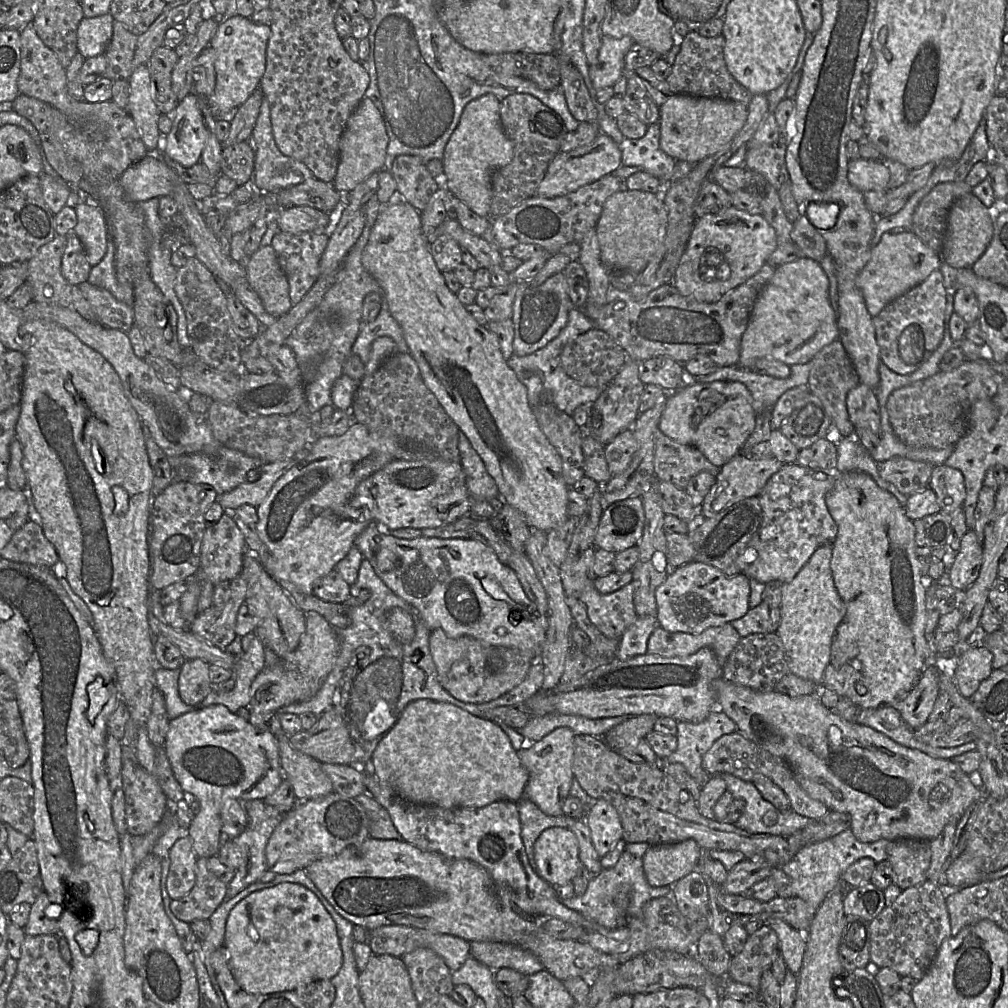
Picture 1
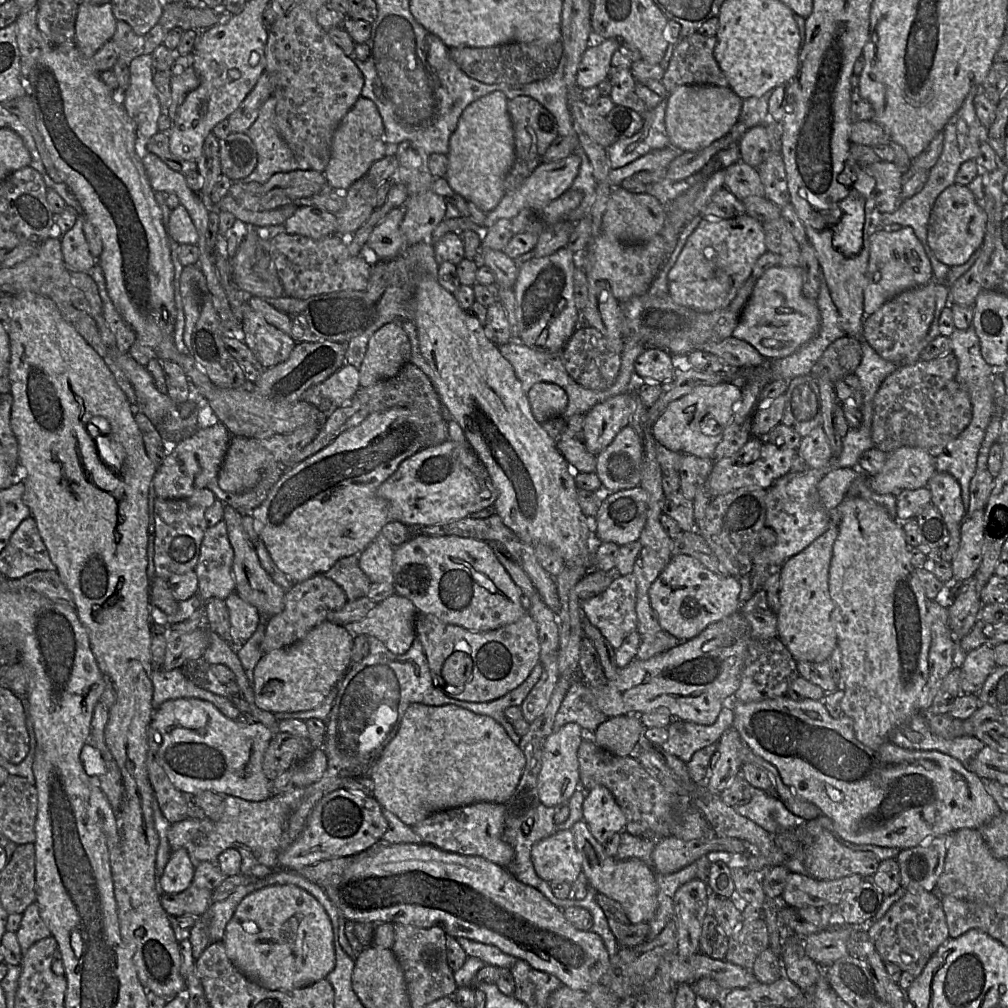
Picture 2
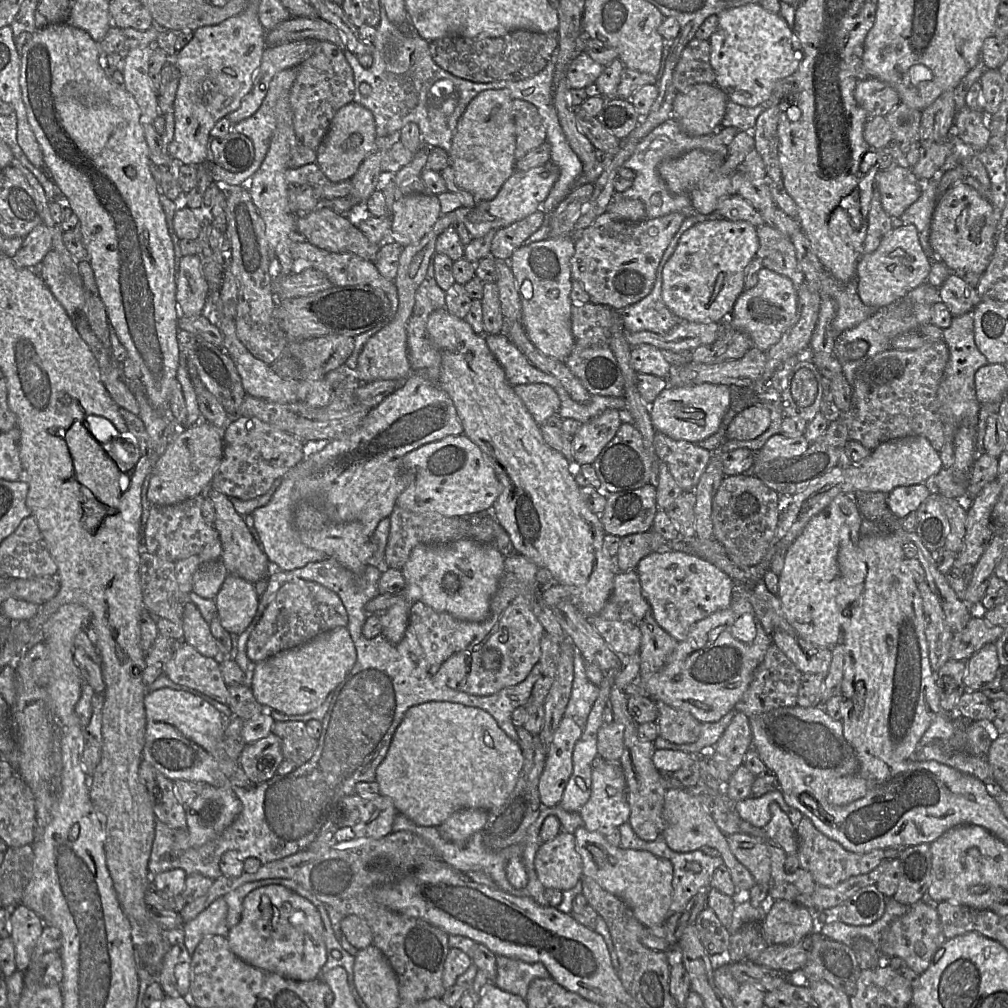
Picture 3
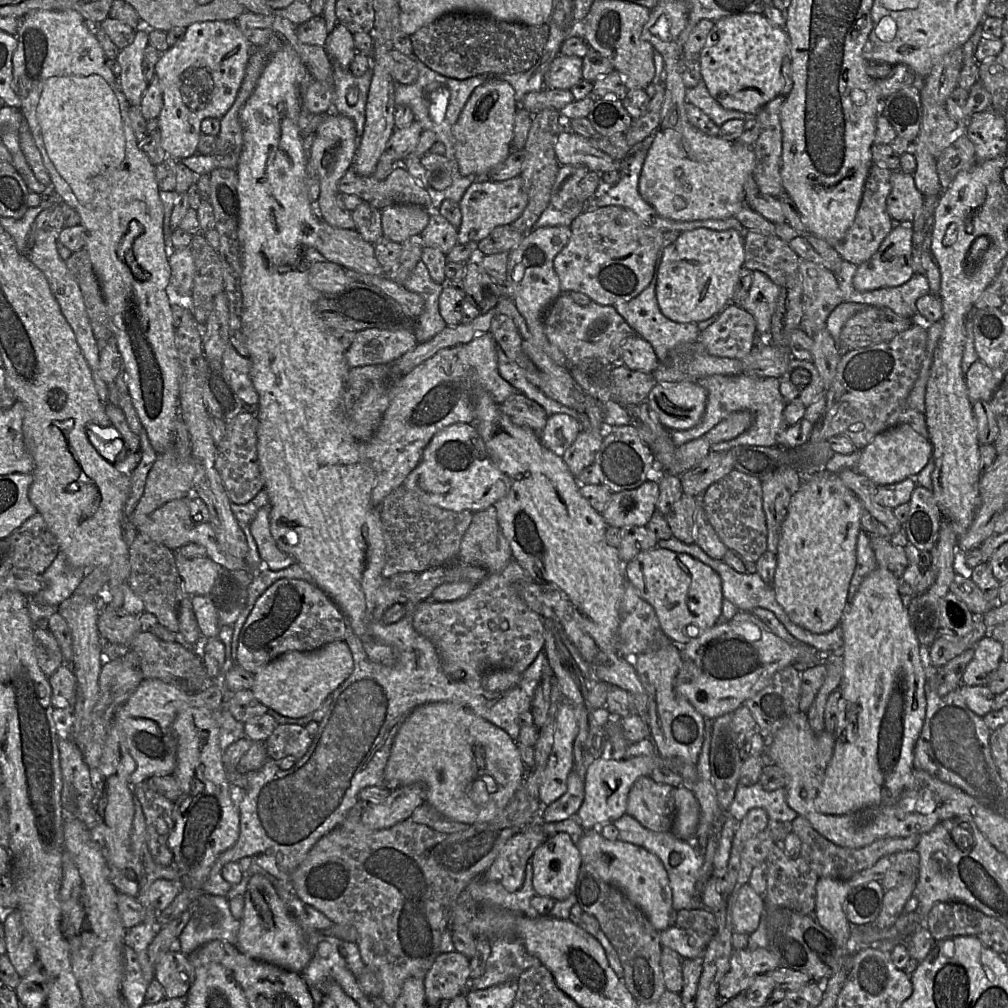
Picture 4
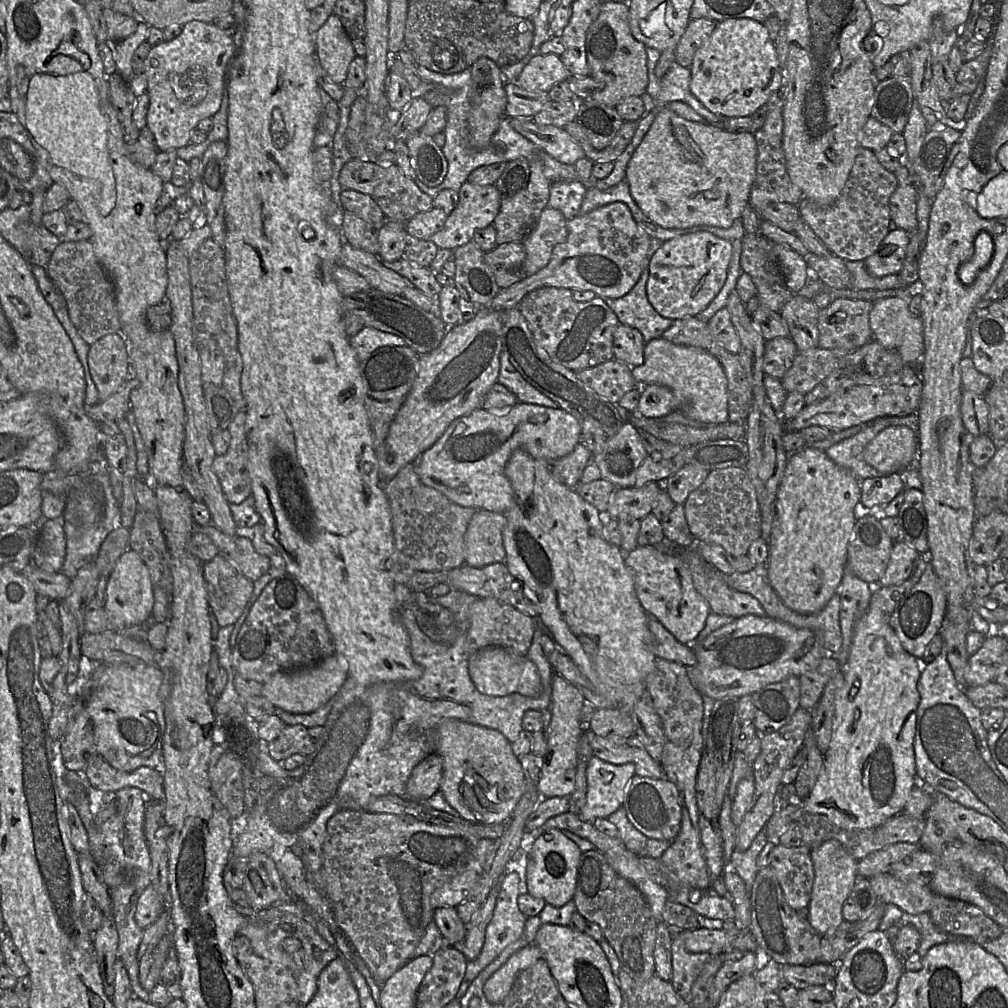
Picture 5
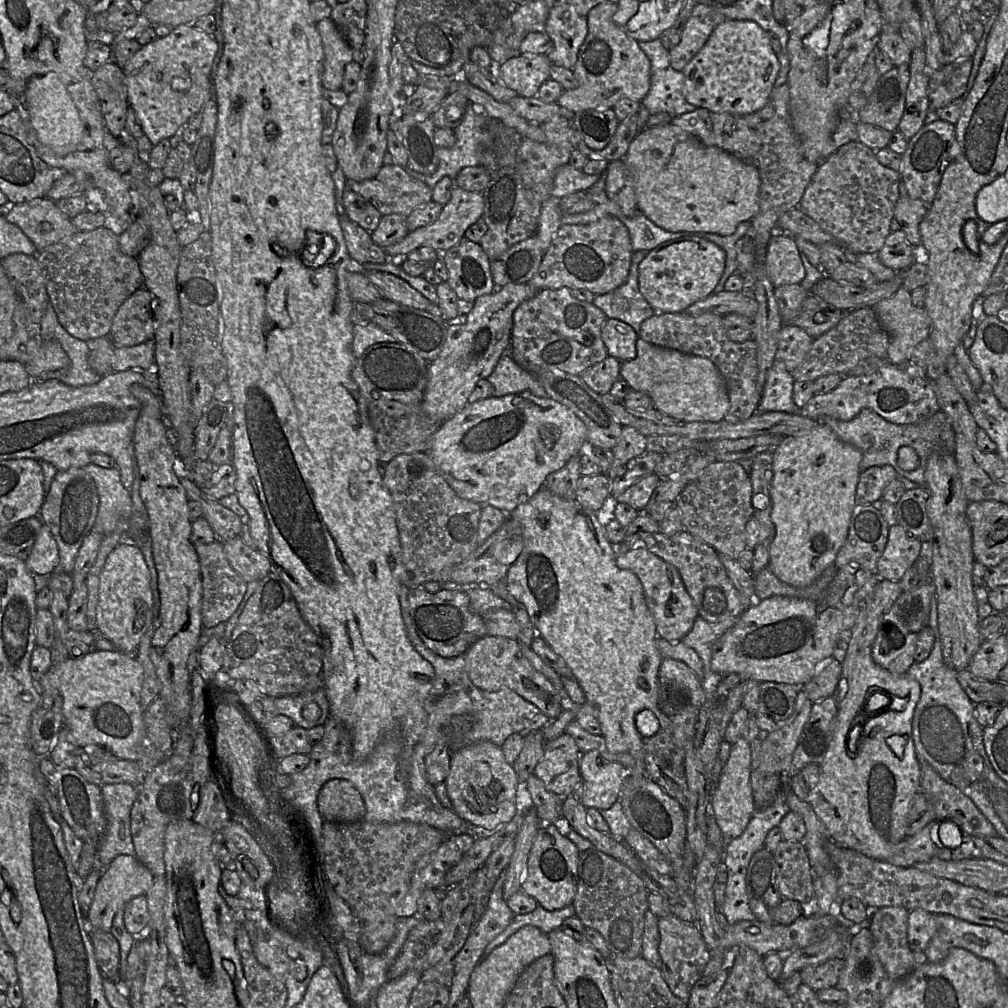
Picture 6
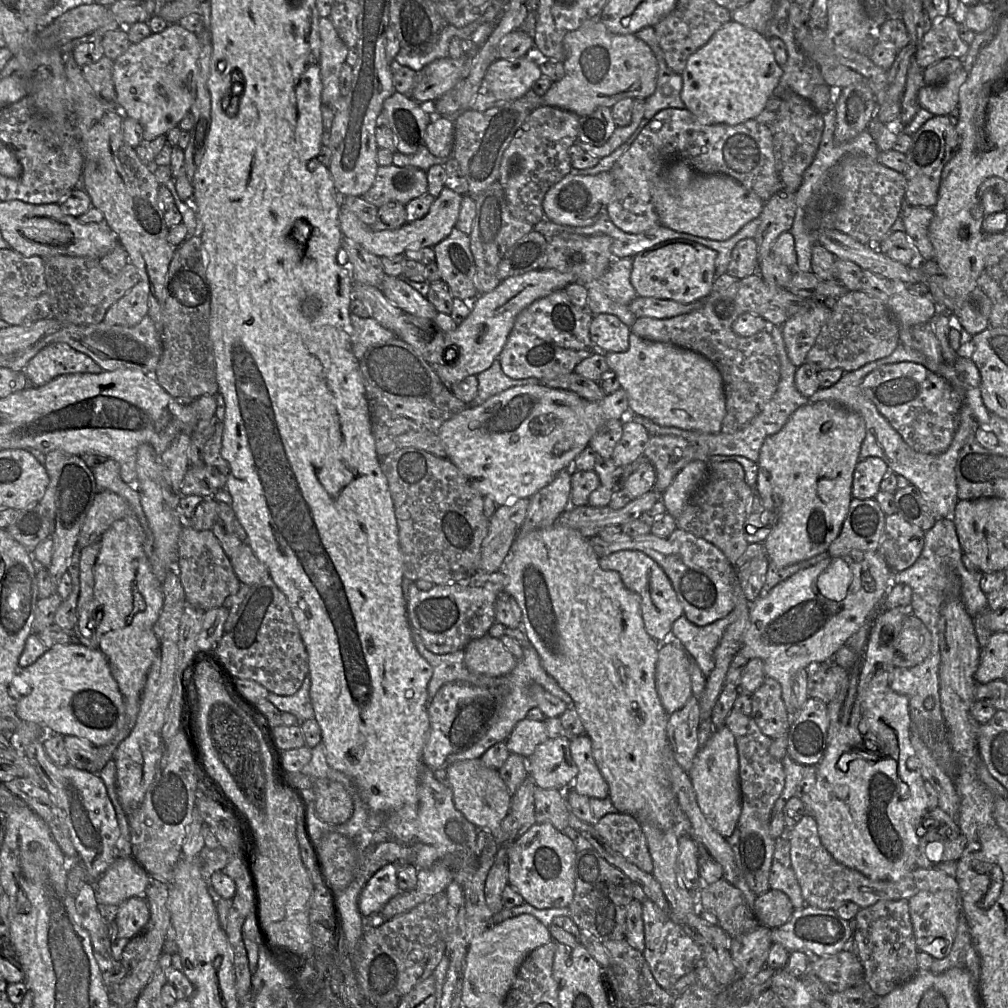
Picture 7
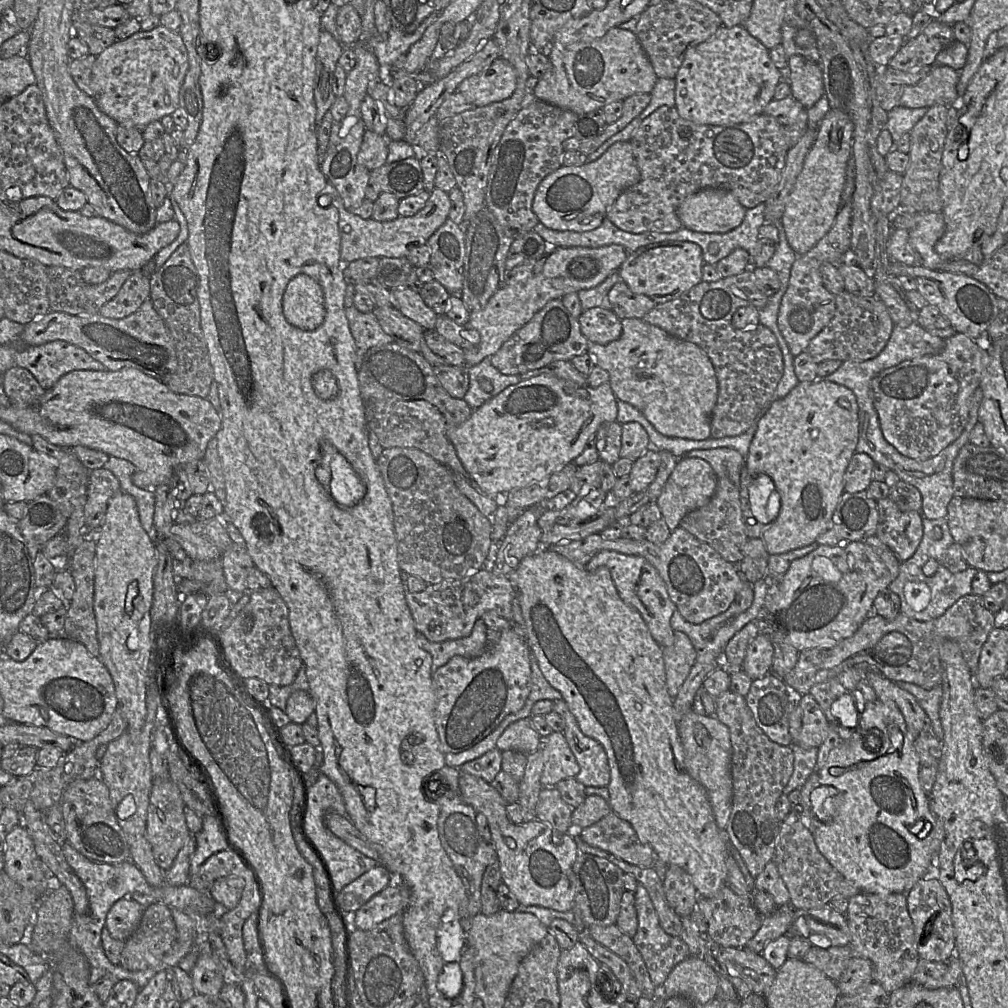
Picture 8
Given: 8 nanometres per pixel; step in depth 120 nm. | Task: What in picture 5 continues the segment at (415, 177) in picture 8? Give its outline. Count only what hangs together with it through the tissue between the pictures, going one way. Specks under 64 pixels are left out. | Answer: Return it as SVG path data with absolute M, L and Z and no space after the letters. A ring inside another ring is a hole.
M351 158L342 168L339 182L344 190L354 190L366 194L380 207L386 220L406 223L418 213L430 210L433 199L406 177L396 164L378 165L375 161Z

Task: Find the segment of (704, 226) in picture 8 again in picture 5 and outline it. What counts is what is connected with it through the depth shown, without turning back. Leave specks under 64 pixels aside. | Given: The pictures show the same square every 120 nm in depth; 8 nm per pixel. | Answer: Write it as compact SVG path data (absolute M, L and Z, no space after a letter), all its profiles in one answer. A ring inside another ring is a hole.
M660 106L659 108L649 131L633 153L626 169L625 180L629 184L632 198L649 219L663 228L684 229L701 225L730 227L735 220L740 219L745 206L749 203L750 189L756 177L757 146L754 134L751 132L728 132L721 125L689 121L678 116L666 106Z

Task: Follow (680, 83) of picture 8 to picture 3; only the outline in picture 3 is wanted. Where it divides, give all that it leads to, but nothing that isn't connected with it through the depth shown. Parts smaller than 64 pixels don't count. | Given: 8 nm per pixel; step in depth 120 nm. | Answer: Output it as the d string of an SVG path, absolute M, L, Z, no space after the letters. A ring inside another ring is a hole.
M759 3L720 12L709 42L715 85L723 90L728 100L744 107L766 105L777 82L794 74L800 62L787 22L780 13L771 13Z

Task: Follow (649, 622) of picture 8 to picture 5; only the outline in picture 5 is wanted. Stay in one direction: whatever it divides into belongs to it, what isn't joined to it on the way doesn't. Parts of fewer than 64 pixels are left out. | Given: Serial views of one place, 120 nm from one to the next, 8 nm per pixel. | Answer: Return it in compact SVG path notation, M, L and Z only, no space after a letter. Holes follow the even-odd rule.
M638 546L625 554L624 561L633 571L636 595L645 612L657 619L677 641L692 645L705 627L711 610L695 589L688 565L675 554L654 546Z

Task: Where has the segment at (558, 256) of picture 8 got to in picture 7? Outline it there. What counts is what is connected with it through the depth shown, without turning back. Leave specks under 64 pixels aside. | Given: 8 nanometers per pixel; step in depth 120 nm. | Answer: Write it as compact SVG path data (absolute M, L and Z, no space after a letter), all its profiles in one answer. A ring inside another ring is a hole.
M540 268L521 275L508 277L502 280L492 291L479 295L472 301L472 311L457 328L445 335L444 352L441 362L431 365L438 374L444 386L450 390L452 385L462 381L470 375L478 375L488 369L499 357L505 346L509 334L514 326L518 314L534 301L557 290L564 290L566 286L576 282L573 274L562 273L554 269Z

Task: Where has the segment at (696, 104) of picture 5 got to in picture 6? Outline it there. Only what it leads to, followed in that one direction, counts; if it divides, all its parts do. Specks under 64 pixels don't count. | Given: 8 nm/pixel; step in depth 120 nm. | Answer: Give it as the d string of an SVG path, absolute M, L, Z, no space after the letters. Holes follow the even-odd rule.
M661 39L640 41L639 45L651 61L651 87L646 97L641 101L641 105L647 108L650 115L665 112L675 117L696 110L697 107L690 104L683 96L685 75L682 71L677 71L671 66L669 51L663 46Z

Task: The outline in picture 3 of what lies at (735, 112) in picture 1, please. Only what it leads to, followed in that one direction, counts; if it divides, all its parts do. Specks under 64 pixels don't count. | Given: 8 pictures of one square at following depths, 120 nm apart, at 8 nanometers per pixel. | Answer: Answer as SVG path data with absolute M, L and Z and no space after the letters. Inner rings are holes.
M696 84L676 94L672 117L690 136L716 133L725 115L727 95L715 84Z

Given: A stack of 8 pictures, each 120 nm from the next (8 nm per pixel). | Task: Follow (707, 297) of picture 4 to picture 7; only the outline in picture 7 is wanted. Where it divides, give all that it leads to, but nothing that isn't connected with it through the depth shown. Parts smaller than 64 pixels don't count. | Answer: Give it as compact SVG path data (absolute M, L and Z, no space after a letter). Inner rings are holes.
M670 239L632 258L630 281L638 296L688 304L713 290L716 251L685 239Z

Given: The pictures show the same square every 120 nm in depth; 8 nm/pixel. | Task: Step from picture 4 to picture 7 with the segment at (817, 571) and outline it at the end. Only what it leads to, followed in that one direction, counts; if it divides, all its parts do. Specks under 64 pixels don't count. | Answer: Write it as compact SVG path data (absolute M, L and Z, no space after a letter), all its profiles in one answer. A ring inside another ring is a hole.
M808 402L789 417L777 433L768 436L759 452L757 481L753 492L763 507L775 512L771 532L763 542L769 561L786 567L827 552L840 533L852 496L855 467L866 430L863 418L845 407L829 402Z

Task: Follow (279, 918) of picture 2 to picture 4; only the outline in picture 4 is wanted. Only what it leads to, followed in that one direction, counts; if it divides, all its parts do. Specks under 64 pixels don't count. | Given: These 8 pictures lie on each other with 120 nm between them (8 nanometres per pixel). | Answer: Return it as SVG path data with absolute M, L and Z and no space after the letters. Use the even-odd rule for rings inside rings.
M261 873L253 874L244 894L244 909L235 945L246 956L276 965L284 970L300 974L312 959L304 933L294 920L289 908L277 893L271 881Z

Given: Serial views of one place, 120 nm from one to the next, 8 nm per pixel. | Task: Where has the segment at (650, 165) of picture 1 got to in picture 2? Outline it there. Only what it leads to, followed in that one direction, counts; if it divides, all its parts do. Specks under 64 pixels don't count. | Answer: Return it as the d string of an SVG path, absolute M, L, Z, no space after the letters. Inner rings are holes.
M667 98L648 110L643 117L643 127L628 138L618 138L606 150L612 169L623 167L641 156L657 149L671 146L665 127Z

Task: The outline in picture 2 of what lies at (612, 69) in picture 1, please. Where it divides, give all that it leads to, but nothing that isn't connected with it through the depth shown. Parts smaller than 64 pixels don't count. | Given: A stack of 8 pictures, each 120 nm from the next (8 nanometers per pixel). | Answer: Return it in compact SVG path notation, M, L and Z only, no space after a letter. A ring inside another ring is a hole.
M617 38L598 40L584 52L578 66L576 83L581 89L597 87L608 79L611 71L611 59L620 45Z

